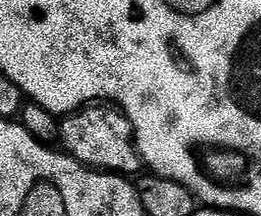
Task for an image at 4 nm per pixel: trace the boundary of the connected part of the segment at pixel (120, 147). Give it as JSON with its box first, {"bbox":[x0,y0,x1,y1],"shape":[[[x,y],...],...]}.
{"bbox":[58,102,141,177],"shape":[[[96,102],[85,106],[71,116],[60,120],[60,135],[58,137],[63,151],[67,152],[80,164],[94,168],[97,172],[111,172],[117,176],[135,177],[136,171],[141,171],[140,152],[136,149],[136,132],[128,117],[115,106],[104,102]]]}

